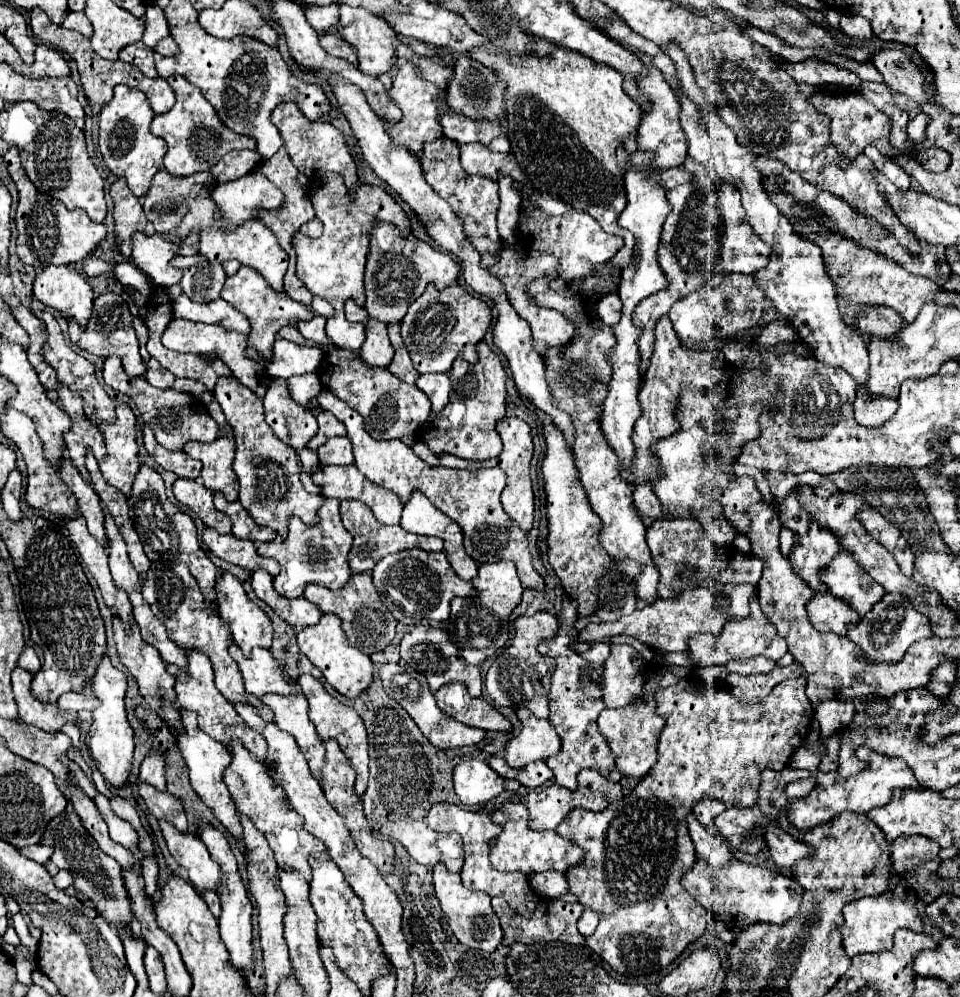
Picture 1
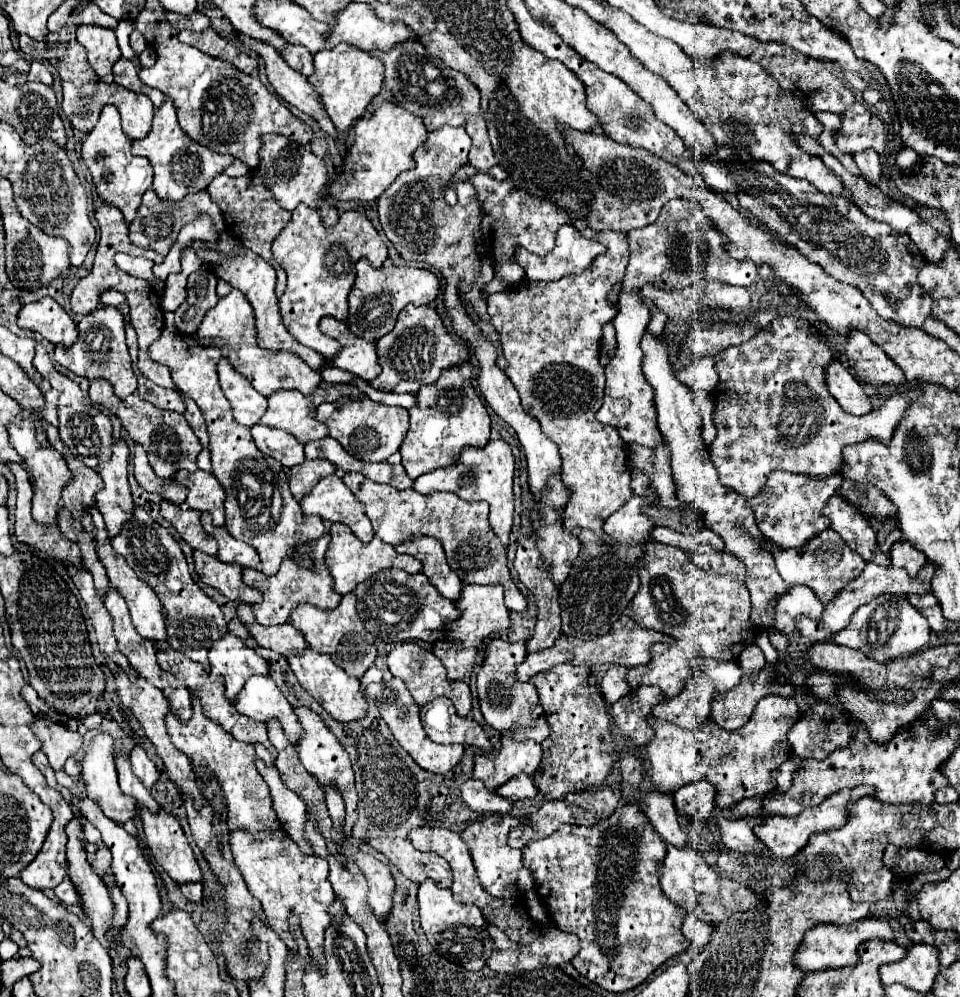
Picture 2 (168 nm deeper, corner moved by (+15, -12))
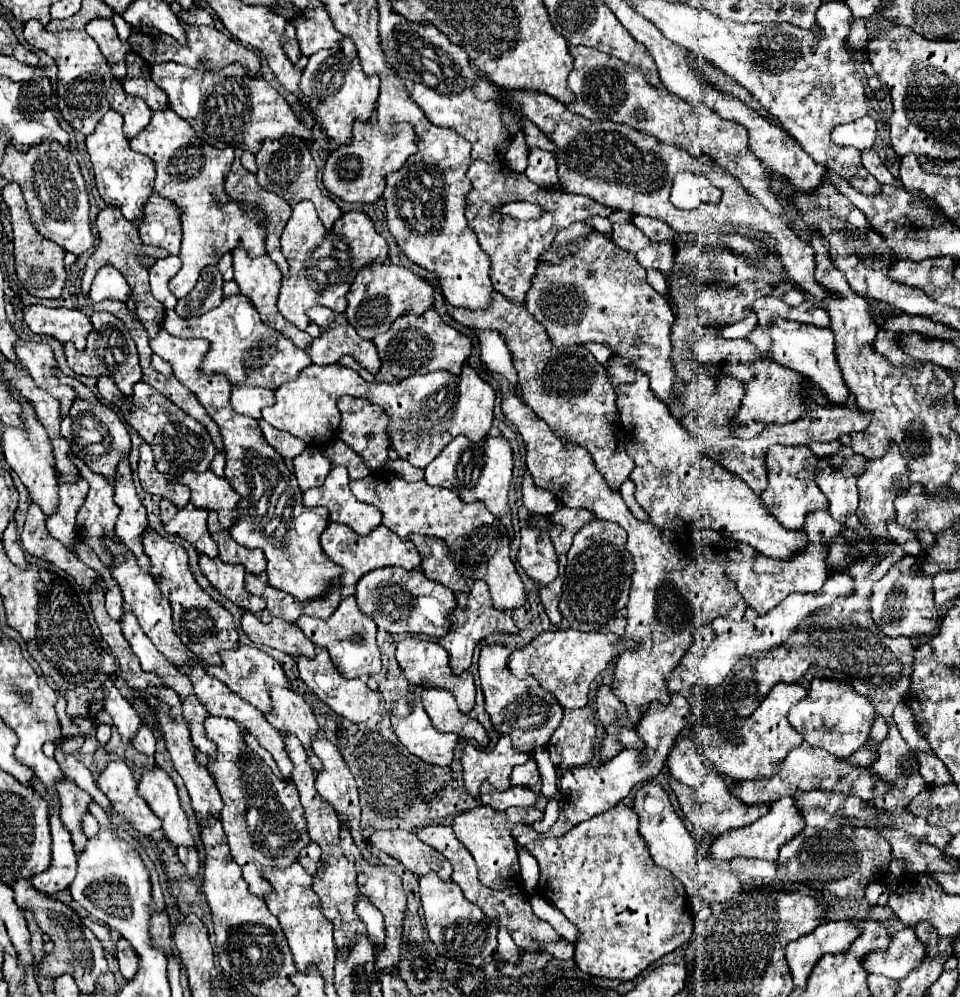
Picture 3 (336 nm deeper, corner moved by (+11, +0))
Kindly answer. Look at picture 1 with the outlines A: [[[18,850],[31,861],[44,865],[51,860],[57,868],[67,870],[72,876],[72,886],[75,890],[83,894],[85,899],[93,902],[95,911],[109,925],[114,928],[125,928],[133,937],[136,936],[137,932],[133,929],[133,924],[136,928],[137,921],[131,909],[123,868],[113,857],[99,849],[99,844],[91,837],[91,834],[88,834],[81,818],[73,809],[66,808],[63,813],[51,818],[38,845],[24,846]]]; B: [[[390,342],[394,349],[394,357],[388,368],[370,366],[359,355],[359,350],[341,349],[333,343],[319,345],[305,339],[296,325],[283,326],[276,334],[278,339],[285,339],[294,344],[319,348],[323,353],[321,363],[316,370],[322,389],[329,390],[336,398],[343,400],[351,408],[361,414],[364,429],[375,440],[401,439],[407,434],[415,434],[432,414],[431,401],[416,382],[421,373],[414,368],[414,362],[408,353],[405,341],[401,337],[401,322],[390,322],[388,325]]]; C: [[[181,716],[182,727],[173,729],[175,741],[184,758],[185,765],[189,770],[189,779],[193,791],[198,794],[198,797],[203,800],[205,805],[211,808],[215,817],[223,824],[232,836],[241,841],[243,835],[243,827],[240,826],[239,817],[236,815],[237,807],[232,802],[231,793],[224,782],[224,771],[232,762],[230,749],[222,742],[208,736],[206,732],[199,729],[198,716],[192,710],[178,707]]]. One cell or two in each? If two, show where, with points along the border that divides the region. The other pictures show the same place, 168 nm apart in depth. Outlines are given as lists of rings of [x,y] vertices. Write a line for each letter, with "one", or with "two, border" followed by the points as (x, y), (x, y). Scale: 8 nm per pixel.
A: two, border (38, 845), (45, 844), (52, 849), (50, 859)
B: two, border (386, 369), (389, 369), (401, 380), (415, 385)
C: one

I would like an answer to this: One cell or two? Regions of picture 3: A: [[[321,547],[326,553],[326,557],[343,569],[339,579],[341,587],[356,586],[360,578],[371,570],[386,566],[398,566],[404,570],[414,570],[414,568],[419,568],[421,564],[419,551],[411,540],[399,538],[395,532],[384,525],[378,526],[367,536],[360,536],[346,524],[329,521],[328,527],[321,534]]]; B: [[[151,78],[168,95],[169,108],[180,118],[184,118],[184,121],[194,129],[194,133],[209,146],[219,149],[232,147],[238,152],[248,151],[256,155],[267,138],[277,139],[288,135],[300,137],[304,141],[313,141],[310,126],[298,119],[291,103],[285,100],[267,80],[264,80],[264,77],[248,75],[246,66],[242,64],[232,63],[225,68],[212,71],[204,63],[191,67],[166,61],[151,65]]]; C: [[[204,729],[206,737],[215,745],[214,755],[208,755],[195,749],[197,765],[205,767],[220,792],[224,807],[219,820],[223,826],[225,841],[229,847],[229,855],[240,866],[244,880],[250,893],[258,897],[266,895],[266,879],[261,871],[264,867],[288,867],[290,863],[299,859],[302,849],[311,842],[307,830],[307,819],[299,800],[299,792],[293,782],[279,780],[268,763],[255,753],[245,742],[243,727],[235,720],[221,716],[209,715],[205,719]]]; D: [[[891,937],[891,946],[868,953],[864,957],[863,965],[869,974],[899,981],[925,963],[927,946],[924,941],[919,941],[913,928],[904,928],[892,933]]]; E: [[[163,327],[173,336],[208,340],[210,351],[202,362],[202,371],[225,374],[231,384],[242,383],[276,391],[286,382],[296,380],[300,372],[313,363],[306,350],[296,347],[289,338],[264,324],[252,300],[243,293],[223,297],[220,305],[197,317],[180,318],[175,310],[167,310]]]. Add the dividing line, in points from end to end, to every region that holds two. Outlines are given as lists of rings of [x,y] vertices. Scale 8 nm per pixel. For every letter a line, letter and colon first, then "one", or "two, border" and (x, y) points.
A: one
B: one
C: one
D: one
E: one

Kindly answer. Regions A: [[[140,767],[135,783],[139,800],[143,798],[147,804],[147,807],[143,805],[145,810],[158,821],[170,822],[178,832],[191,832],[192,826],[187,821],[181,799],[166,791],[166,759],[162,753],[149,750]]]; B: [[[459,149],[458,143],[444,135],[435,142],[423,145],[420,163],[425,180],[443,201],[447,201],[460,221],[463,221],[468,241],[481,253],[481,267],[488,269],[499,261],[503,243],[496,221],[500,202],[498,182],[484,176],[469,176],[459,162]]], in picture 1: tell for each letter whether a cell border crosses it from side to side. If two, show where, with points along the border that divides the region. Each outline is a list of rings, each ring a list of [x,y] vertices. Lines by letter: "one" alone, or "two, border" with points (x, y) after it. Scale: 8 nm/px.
A: two, border (137, 779), (149, 783), (158, 790), (165, 791)
B: one

